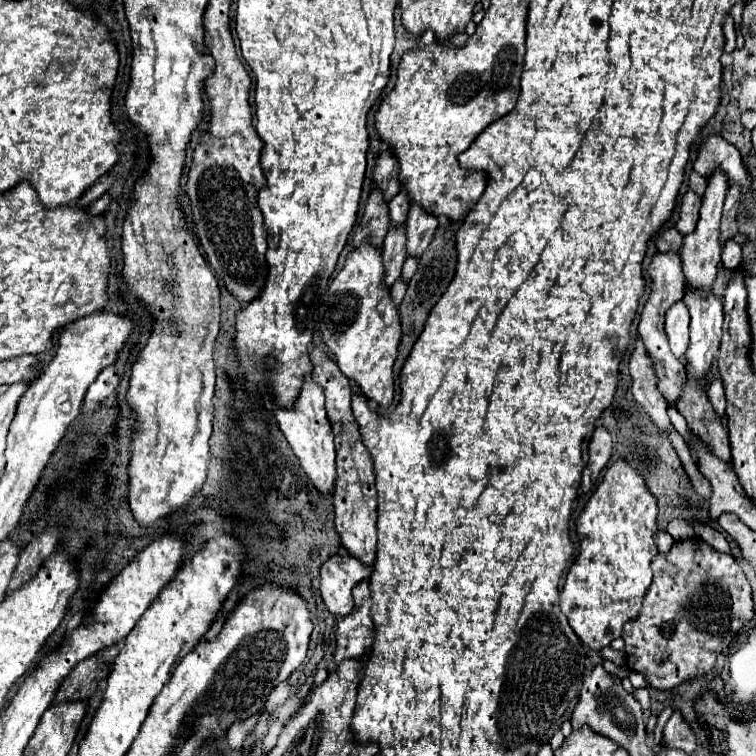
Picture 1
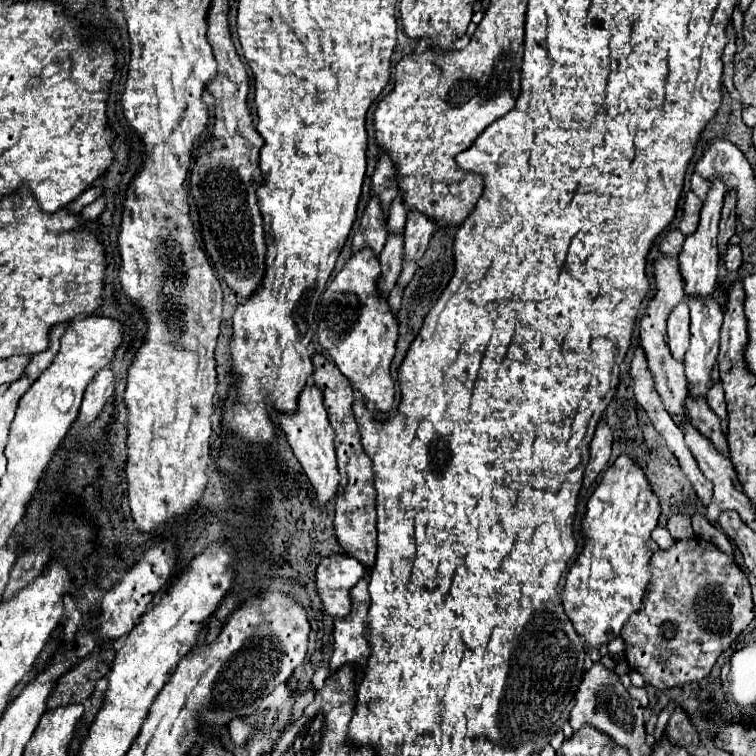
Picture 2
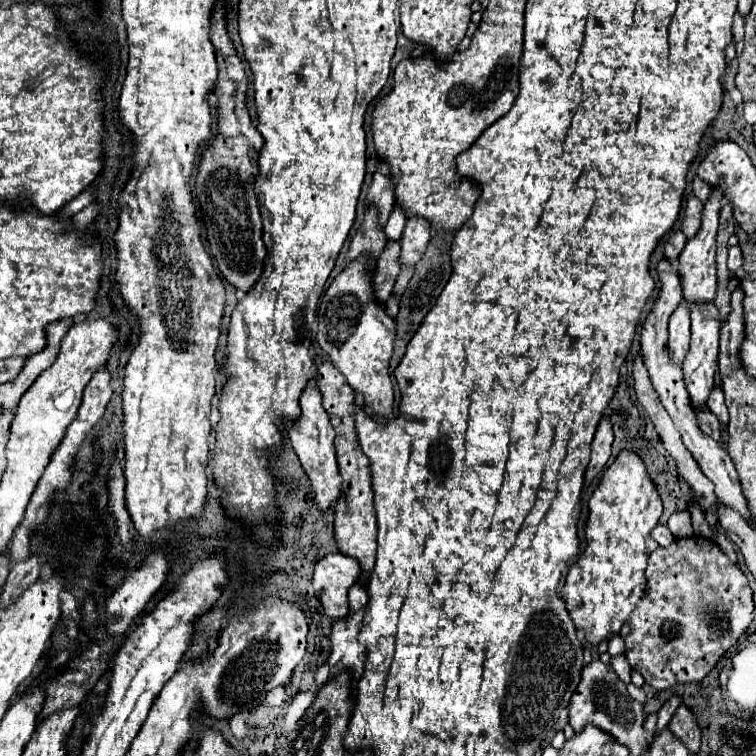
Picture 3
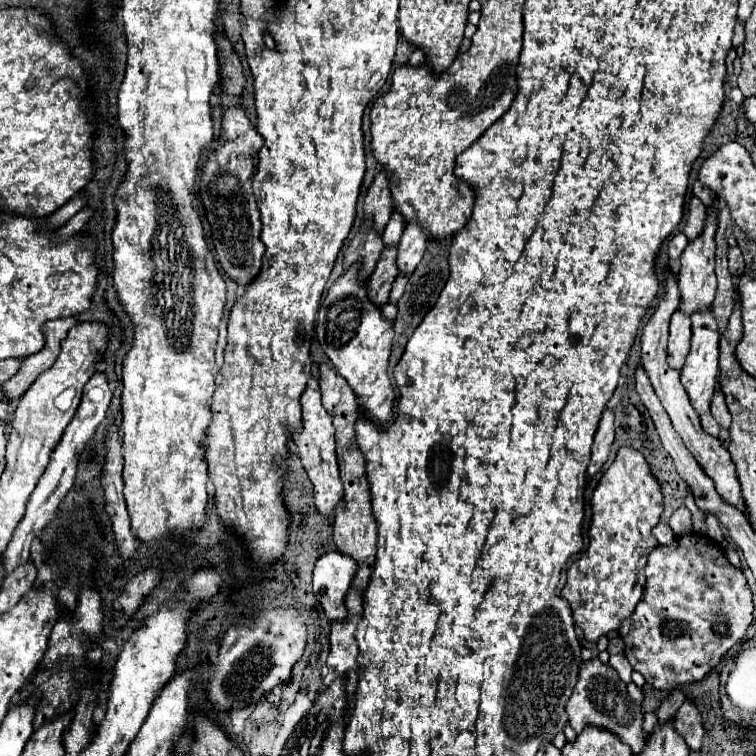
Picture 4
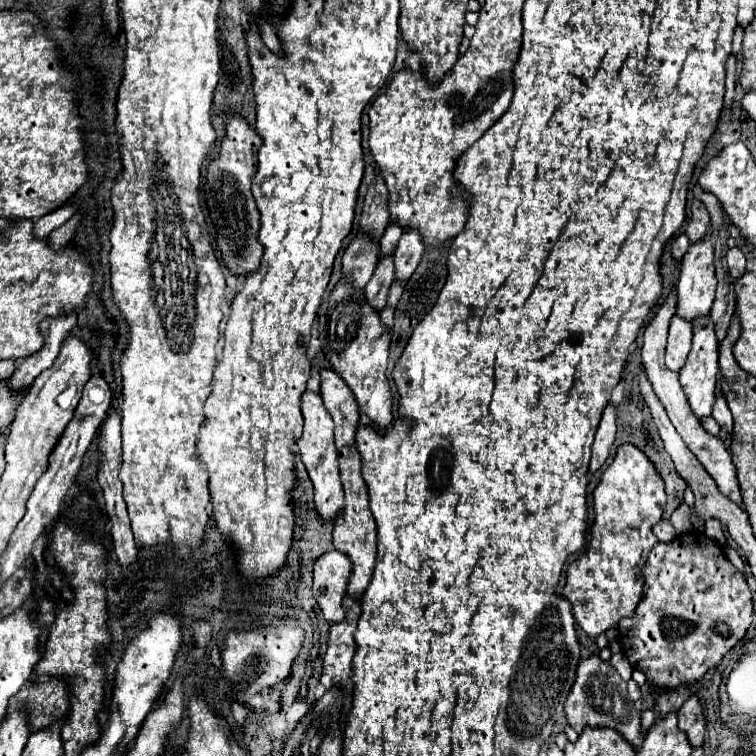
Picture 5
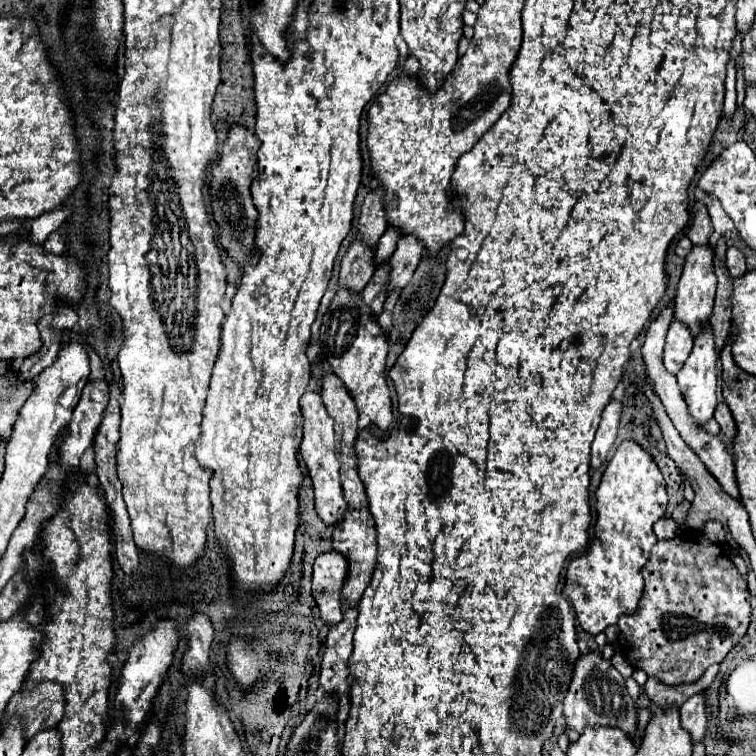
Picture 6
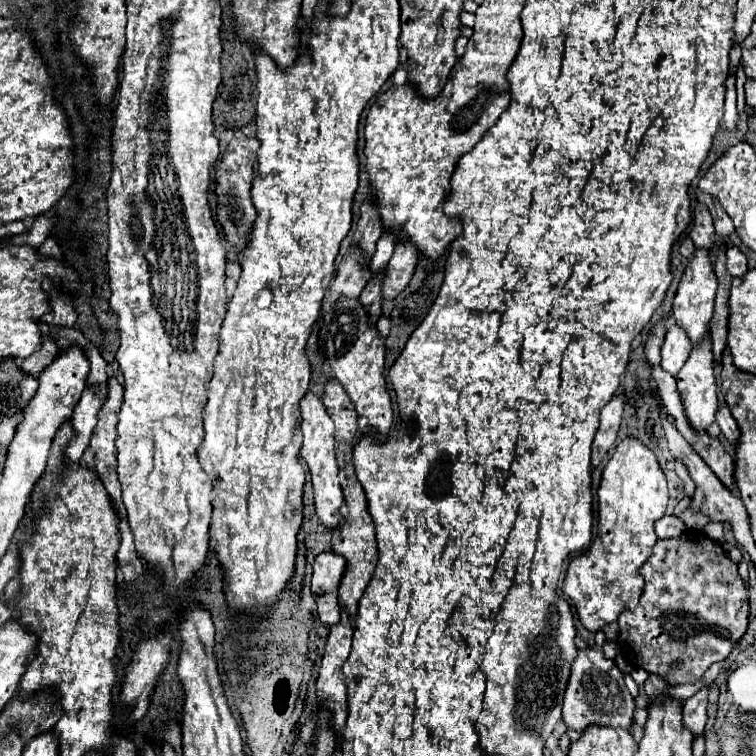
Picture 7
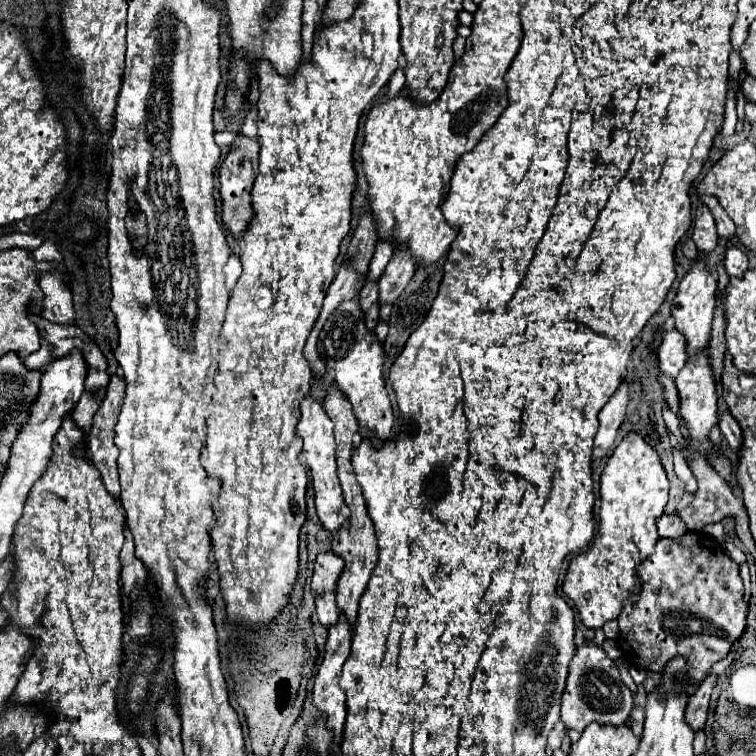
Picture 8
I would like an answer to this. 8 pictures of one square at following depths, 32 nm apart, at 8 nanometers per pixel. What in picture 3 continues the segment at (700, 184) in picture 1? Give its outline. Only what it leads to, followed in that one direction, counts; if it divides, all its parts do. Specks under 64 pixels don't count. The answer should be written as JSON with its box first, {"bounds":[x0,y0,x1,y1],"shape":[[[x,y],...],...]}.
{"bounds":[694,176,712,202],"shape":[[[696,176],[694,178],[694,196],[698,196],[702,202],[706,202],[710,198],[710,192],[712,192],[712,188]]]}

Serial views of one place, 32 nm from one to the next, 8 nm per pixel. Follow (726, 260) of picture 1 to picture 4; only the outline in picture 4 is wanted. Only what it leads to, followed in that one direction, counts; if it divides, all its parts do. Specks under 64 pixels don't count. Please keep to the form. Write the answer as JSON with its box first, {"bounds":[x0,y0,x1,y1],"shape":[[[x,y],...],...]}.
{"bounds":[728,246,744,276],"shape":[[[738,246],[728,250],[728,268],[730,268],[732,276],[740,276],[744,272],[744,258],[742,258],[742,252]]]}

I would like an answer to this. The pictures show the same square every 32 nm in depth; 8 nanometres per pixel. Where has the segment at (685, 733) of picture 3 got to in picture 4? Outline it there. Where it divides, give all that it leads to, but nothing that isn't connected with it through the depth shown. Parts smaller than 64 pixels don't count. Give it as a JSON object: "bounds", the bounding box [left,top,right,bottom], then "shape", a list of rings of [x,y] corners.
{"bounds":[674,700,704,750],"shape":[[[686,700],[674,718],[676,718],[676,722],[674,722],[676,730],[684,736],[690,750],[700,750],[702,738],[704,738],[704,726],[702,726],[702,716],[700,716],[698,704],[694,700]]]}

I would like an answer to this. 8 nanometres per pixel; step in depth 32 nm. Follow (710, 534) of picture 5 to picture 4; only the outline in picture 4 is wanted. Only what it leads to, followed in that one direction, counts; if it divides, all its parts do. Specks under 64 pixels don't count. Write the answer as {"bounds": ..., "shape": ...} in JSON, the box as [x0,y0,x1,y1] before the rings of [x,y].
{"bounds":[706,516,724,543],"shape":[[[708,516],[708,518],[706,518],[706,524],[708,527],[708,537],[716,543],[720,543],[724,537],[722,531],[719,531],[719,521],[717,518],[714,518],[714,516]]]}

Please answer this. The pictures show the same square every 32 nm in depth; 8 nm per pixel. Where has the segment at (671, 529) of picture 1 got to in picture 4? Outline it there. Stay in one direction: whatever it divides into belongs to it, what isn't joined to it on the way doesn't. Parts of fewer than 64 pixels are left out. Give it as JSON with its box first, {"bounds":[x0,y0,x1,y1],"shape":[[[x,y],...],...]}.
{"bounds":[668,506,693,537],"shape":[[[686,506],[680,507],[671,515],[668,523],[677,537],[693,532],[691,517],[691,512]]]}

